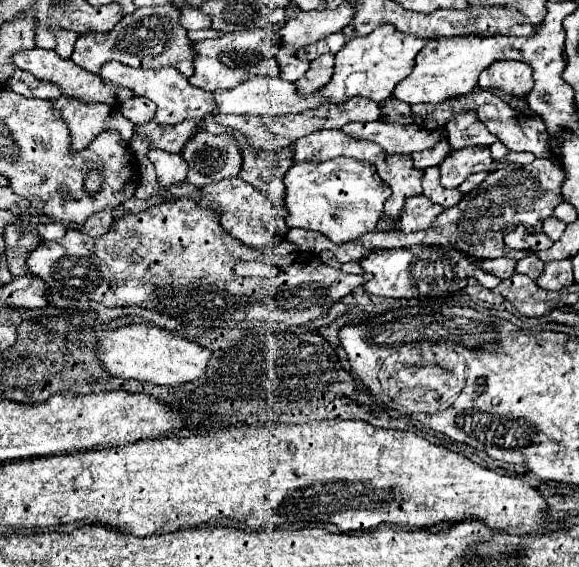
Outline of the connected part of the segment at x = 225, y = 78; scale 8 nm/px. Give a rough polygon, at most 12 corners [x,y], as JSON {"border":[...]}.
{"border":[[225,33],[195,43],[205,91],[279,77],[279,35]]}

